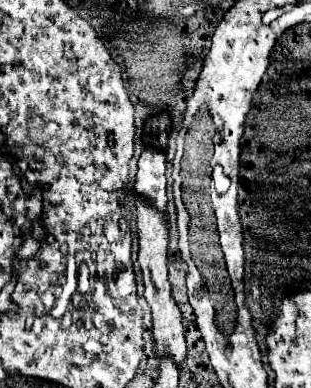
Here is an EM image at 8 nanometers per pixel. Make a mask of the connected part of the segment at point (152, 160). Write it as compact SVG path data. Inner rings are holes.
M143 150L137 162L139 170L135 176L135 190L147 198L155 208L165 212L165 152L161 150Z

